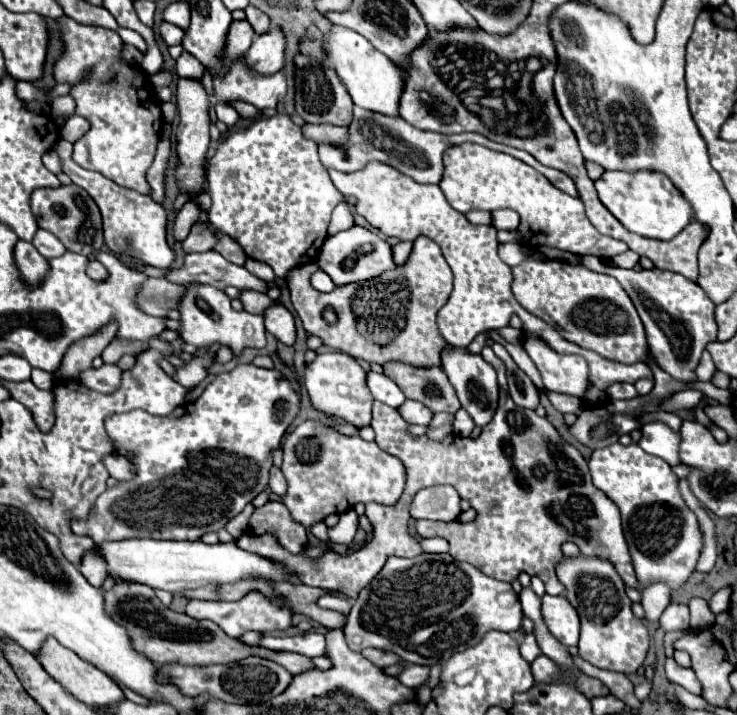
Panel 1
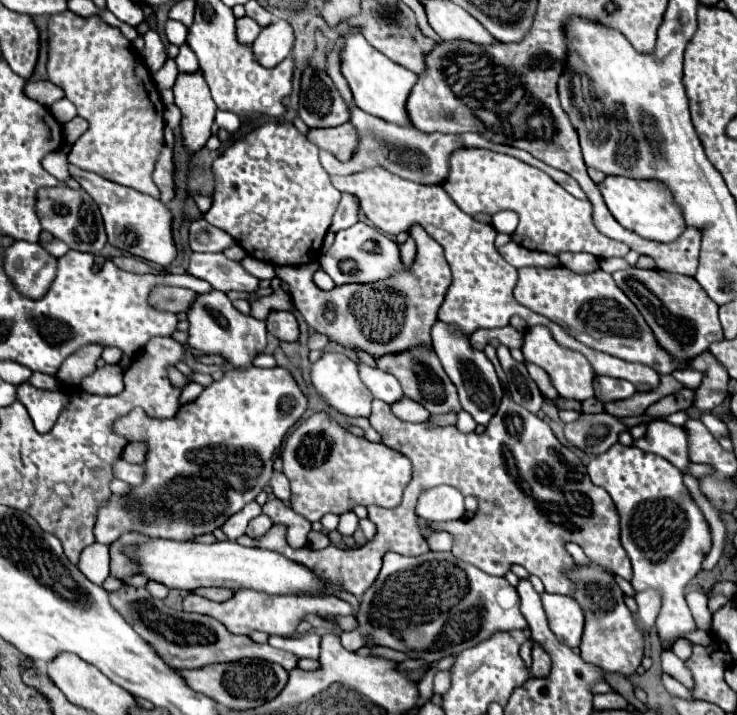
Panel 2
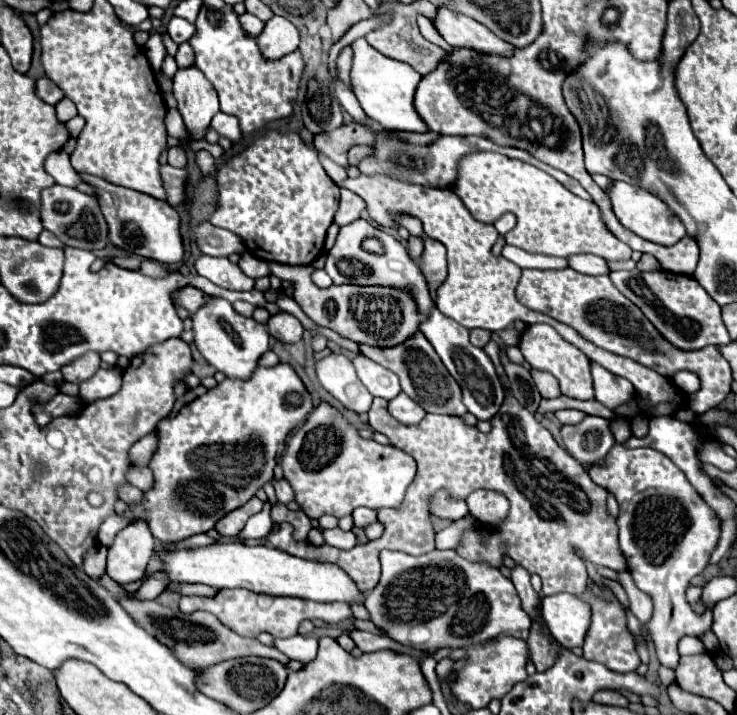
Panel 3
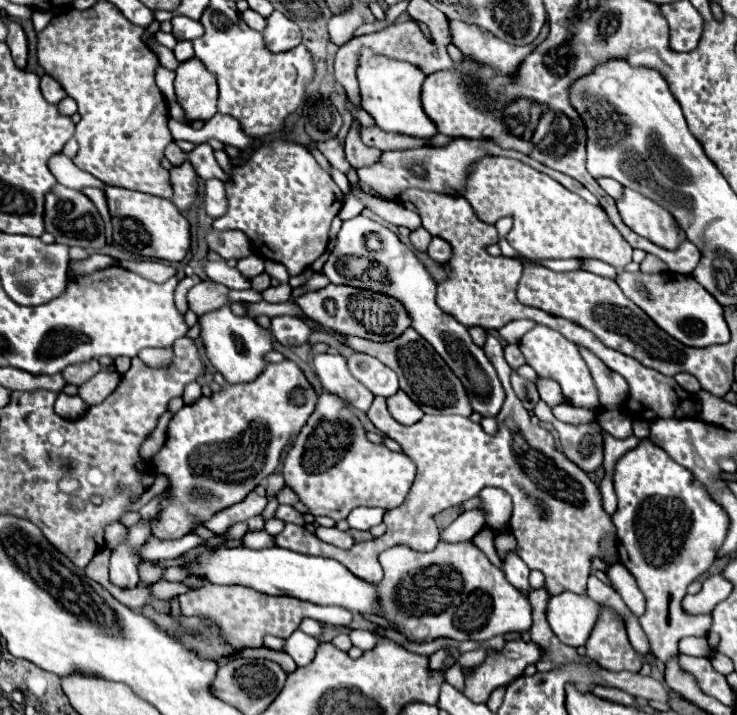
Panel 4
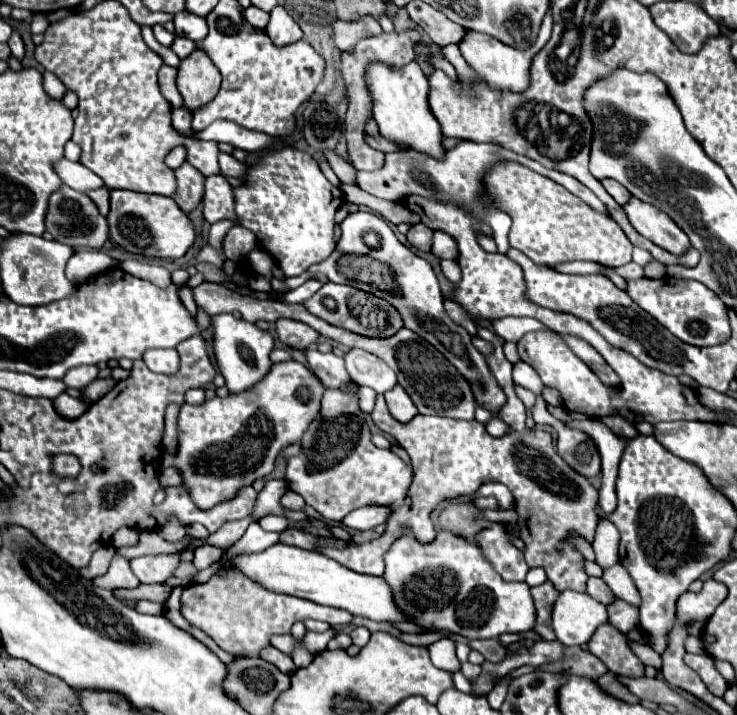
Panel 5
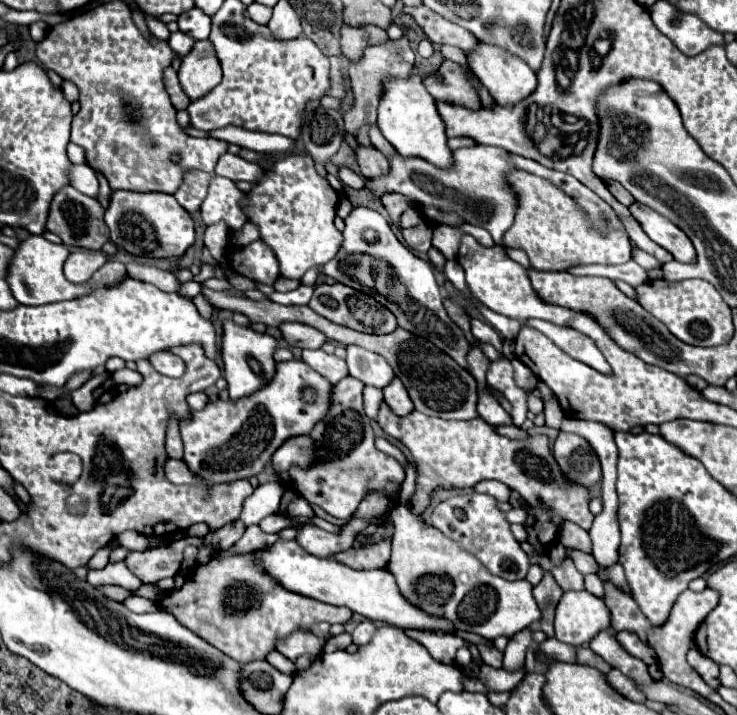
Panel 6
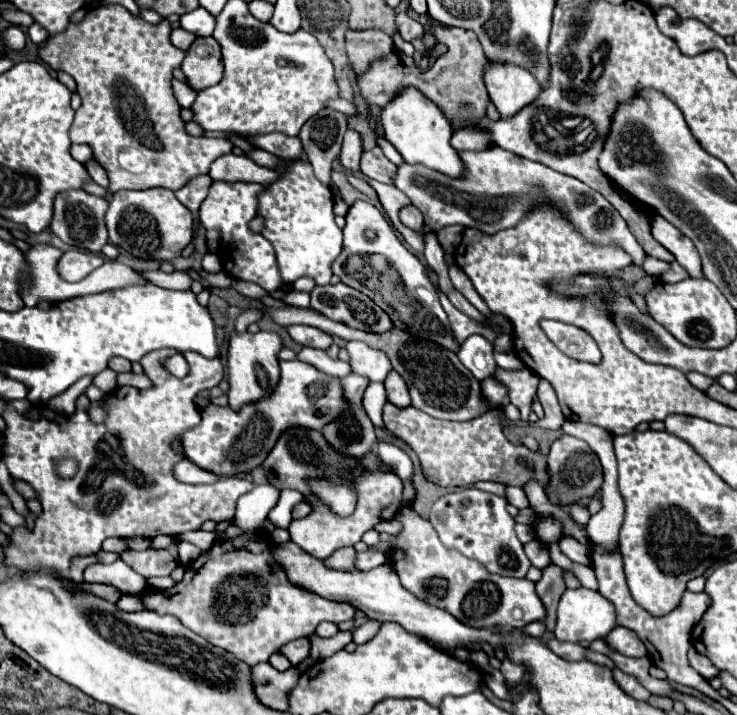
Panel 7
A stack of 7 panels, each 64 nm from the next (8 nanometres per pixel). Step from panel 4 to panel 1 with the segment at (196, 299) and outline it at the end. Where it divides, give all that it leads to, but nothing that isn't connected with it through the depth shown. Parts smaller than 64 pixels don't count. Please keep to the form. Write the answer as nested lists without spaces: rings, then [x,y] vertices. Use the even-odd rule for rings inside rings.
[[[148,278],[136,294],[136,306],[150,316],[166,316],[168,310],[178,308],[184,286],[172,284],[166,278]]]

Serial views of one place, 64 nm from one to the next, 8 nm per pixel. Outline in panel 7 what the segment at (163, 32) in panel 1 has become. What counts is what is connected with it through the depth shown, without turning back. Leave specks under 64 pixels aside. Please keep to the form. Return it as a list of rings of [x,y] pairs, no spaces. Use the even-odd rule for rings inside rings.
[[[196,8],[196,10],[180,16],[180,26],[182,26],[184,30],[196,34],[196,36],[206,38],[206,36],[212,36],[214,26],[216,26],[216,20],[214,20],[214,16],[208,14],[204,8]]]

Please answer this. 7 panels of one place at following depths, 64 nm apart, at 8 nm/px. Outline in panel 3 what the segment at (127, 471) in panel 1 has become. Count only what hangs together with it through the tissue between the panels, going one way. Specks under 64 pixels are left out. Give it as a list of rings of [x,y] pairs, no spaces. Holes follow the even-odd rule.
[[[130,466],[126,480],[140,490],[148,490],[152,486],[152,472],[148,470],[148,466]]]

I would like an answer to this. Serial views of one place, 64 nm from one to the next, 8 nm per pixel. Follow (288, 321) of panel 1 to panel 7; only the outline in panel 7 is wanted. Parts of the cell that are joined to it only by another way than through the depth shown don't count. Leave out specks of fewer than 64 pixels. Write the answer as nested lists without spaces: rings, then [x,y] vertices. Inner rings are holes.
[[[288,326],[286,328],[290,338],[302,346],[310,346],[310,348],[320,348],[320,350],[326,350],[330,344],[332,344],[332,336],[322,332],[322,330],[316,330],[312,326]]]

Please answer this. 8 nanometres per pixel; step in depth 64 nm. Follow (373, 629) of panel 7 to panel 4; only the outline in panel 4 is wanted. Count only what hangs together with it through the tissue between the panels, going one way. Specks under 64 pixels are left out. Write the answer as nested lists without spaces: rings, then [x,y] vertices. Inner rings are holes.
[[[352,630],[350,638],[352,638],[352,644],[358,646],[360,650],[364,650],[364,652],[372,650],[380,642],[380,638],[376,634],[368,632],[368,630]]]

